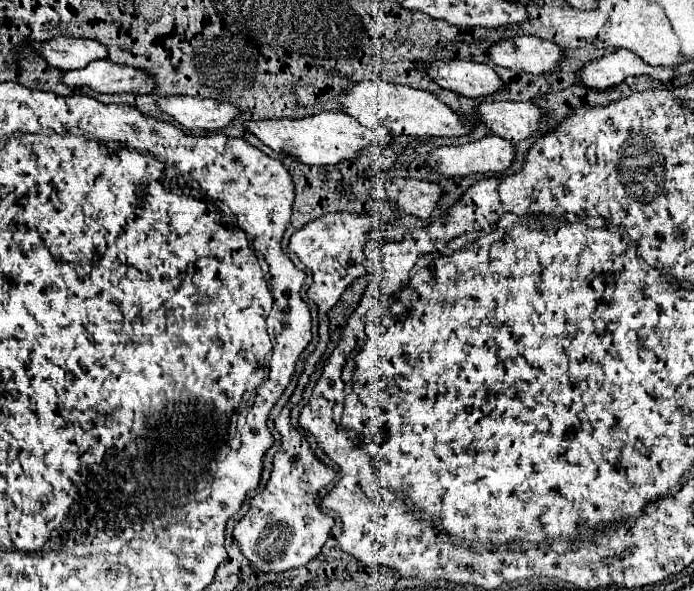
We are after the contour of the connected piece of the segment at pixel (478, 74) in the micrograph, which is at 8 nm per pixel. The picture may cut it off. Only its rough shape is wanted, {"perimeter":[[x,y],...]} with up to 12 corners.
{"perimeter":[[469,60],[417,64],[441,88],[489,96],[503,82]]}

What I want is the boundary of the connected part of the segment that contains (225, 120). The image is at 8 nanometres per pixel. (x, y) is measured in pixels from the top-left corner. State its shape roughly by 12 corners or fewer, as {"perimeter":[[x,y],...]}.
{"perimeter":[[161,96],[163,114],[189,130],[215,132],[239,116],[231,104]]}

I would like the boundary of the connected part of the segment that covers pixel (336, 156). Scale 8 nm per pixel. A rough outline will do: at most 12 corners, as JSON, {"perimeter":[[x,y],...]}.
{"perimeter":[[345,112],[245,120],[245,130],[309,166],[391,140]]}

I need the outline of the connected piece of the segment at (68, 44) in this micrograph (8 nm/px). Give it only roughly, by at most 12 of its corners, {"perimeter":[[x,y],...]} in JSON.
{"perimeter":[[53,38],[35,44],[59,70],[83,68],[107,58],[95,40]]}

